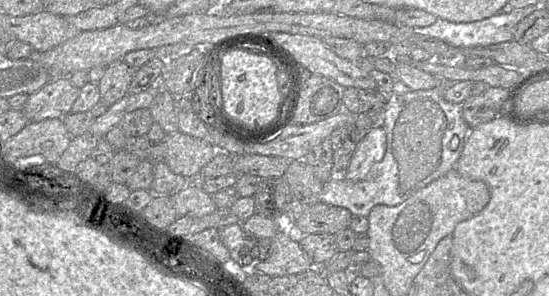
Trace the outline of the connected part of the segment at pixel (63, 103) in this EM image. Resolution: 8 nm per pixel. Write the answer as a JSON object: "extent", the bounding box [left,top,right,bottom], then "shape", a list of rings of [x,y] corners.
{"extent":[23,78,80,123],"shape":[[[69,78],[51,79],[44,87],[28,96],[23,109],[29,123],[63,119],[79,96],[80,90]]]}

